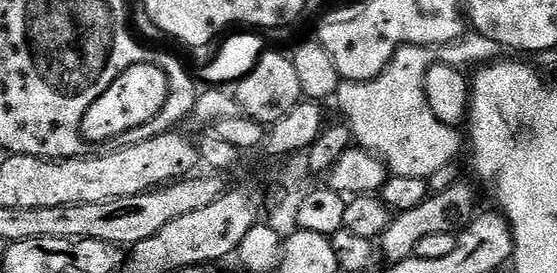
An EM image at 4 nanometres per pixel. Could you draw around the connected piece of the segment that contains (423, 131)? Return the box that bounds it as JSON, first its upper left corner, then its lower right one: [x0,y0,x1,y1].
[334,32,502,178]

